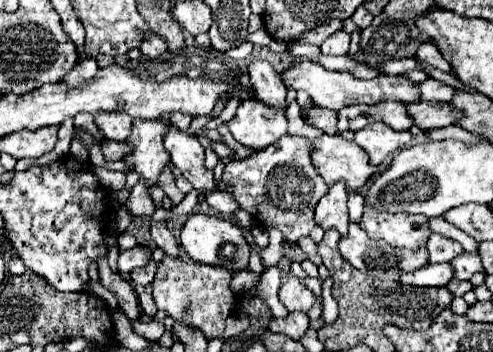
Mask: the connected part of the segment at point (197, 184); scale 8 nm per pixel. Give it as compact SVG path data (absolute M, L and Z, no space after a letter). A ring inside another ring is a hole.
M169 125L167 137L163 139L165 149L171 155L173 165L181 171L181 175L201 193L207 195L217 189L213 171L205 167L205 149L197 141L197 137L187 135L185 131L177 129L175 125Z

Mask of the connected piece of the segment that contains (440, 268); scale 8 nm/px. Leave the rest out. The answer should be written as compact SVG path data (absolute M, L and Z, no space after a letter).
M449 263L439 265L427 265L423 269L417 269L415 273L405 273L401 277L401 283L415 285L415 287L445 287L455 277L455 269Z

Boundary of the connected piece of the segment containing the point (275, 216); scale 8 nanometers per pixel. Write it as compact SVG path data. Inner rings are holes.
M283 135L277 145L255 151L241 161L229 161L223 171L223 181L231 185L231 195L249 211L261 225L275 225L287 241L299 241L315 229L313 211L319 199L327 193L327 183L319 175L311 159L313 143L307 137Z

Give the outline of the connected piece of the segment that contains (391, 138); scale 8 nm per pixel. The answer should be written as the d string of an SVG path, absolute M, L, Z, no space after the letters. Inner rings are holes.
M371 123L355 131L355 143L367 151L371 165L381 165L389 153L407 147L411 141L413 133L395 131L383 123Z

